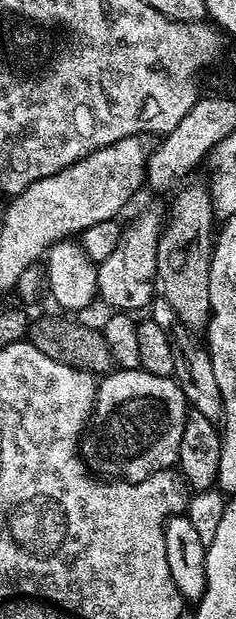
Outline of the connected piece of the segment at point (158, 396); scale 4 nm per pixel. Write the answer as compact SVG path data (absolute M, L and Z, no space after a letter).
M141 367L115 368L98 381L98 393L94 396L94 411L80 445L81 456L95 474L106 479L143 481L153 473L159 473L165 469L173 470L178 464L180 439L183 438L187 412L184 391L173 377L152 375Z

